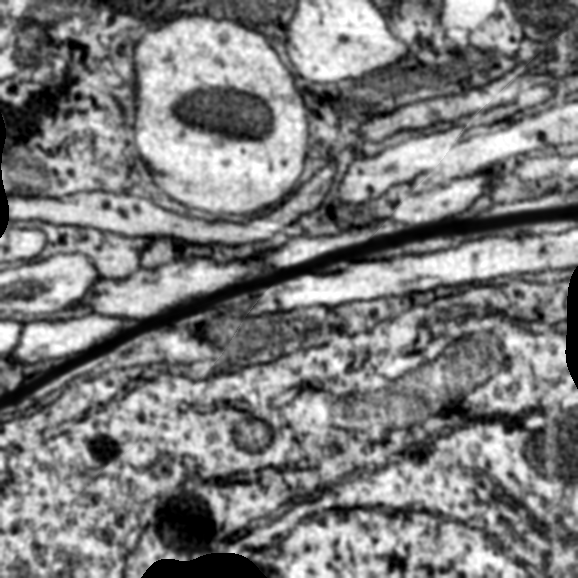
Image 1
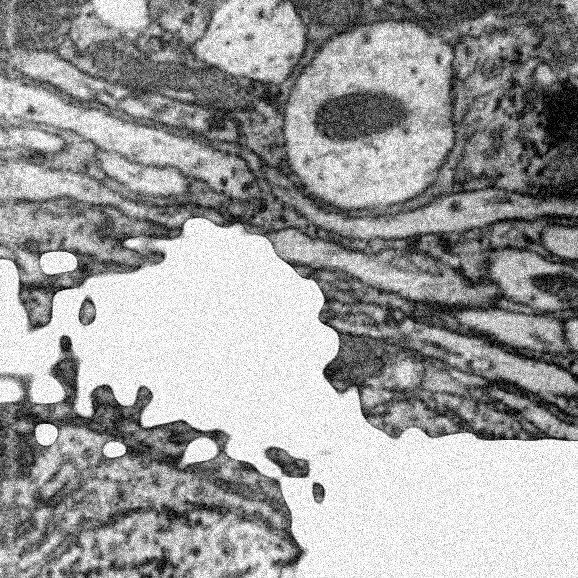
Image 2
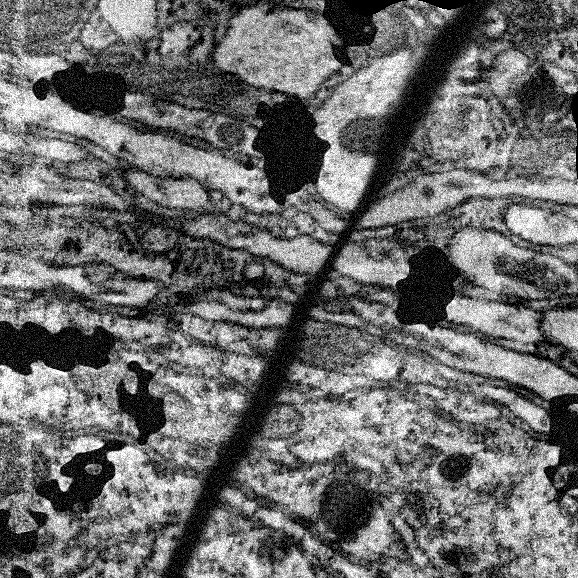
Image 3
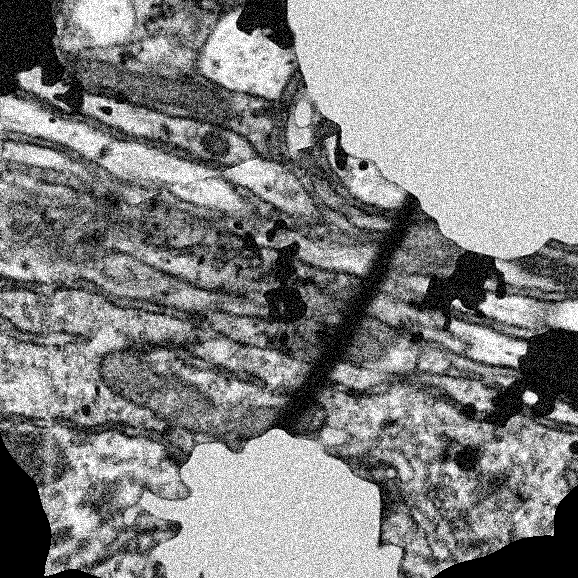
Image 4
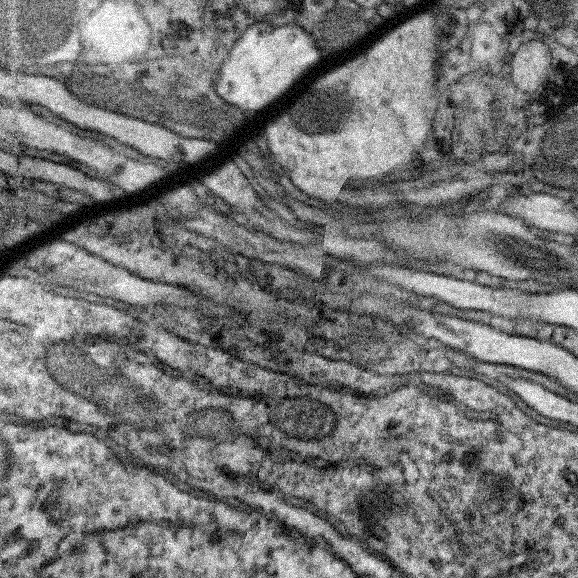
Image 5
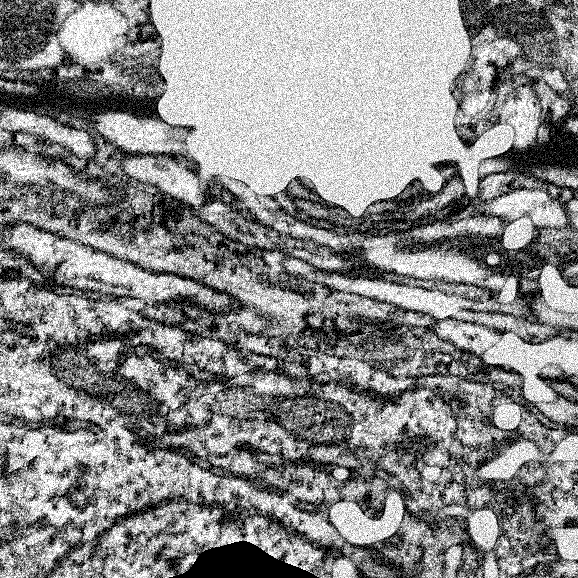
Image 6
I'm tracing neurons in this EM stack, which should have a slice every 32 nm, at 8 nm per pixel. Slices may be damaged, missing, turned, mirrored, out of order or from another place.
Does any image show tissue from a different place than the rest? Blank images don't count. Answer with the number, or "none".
none

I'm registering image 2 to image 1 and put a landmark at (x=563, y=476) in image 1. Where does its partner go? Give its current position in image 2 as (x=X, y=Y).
(x=0, y=476)

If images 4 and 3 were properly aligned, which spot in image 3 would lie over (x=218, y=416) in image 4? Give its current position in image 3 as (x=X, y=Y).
(x=196, y=422)

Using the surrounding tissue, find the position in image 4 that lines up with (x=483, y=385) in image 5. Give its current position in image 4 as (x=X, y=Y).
(x=481, y=386)

